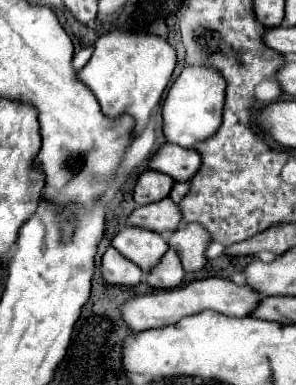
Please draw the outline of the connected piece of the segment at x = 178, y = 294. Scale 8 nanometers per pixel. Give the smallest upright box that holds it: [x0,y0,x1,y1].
[122,277,262,331]

